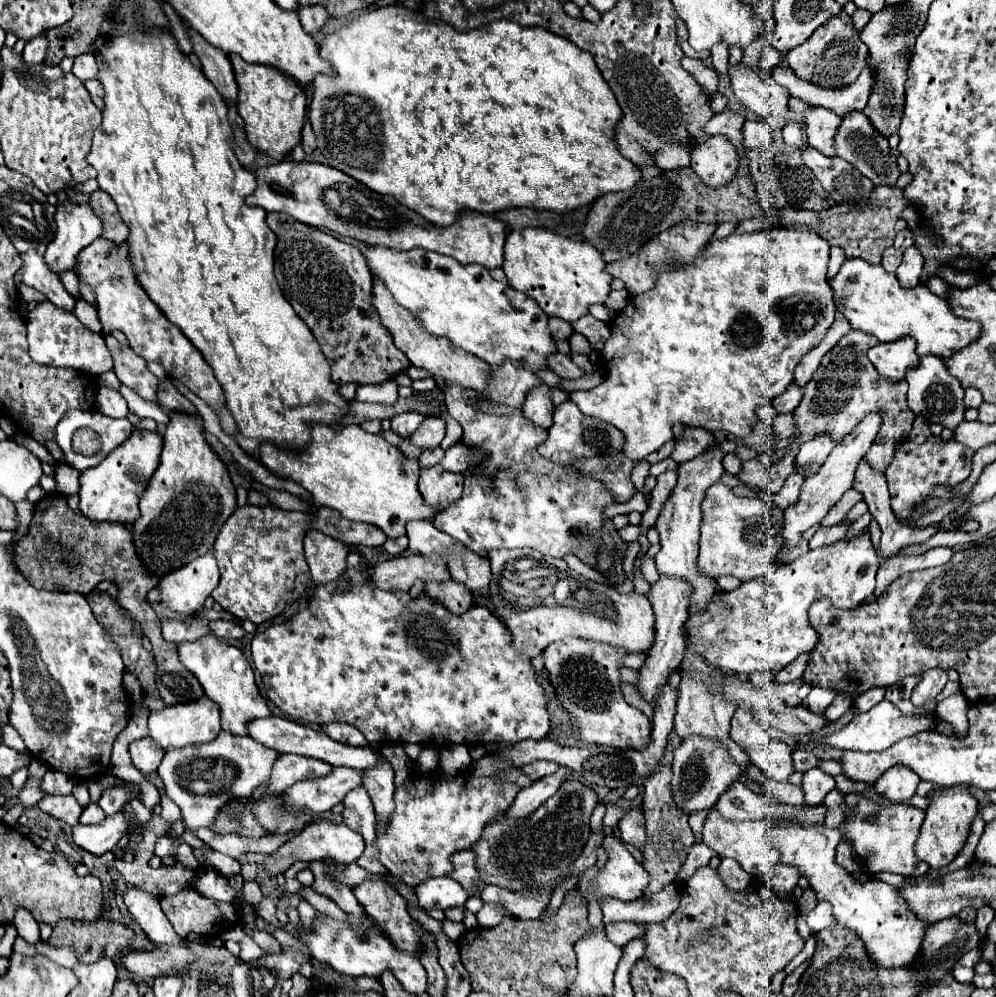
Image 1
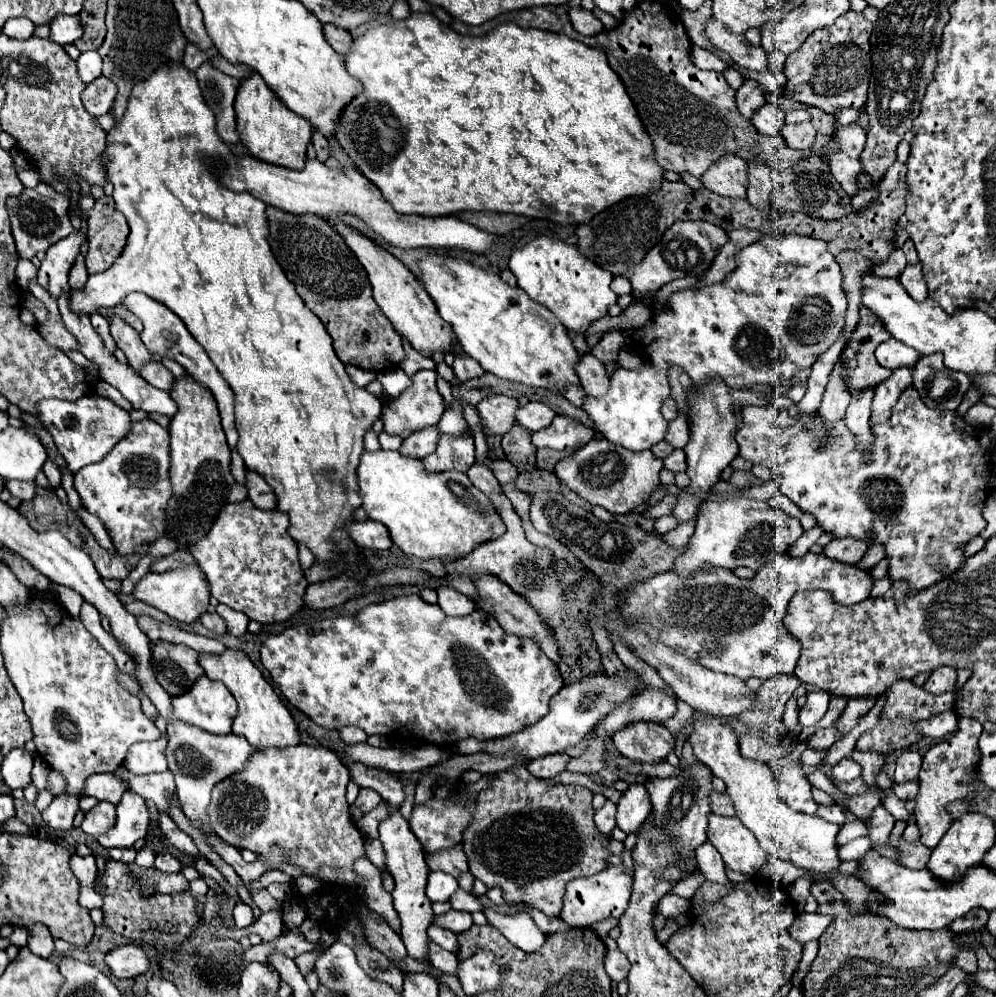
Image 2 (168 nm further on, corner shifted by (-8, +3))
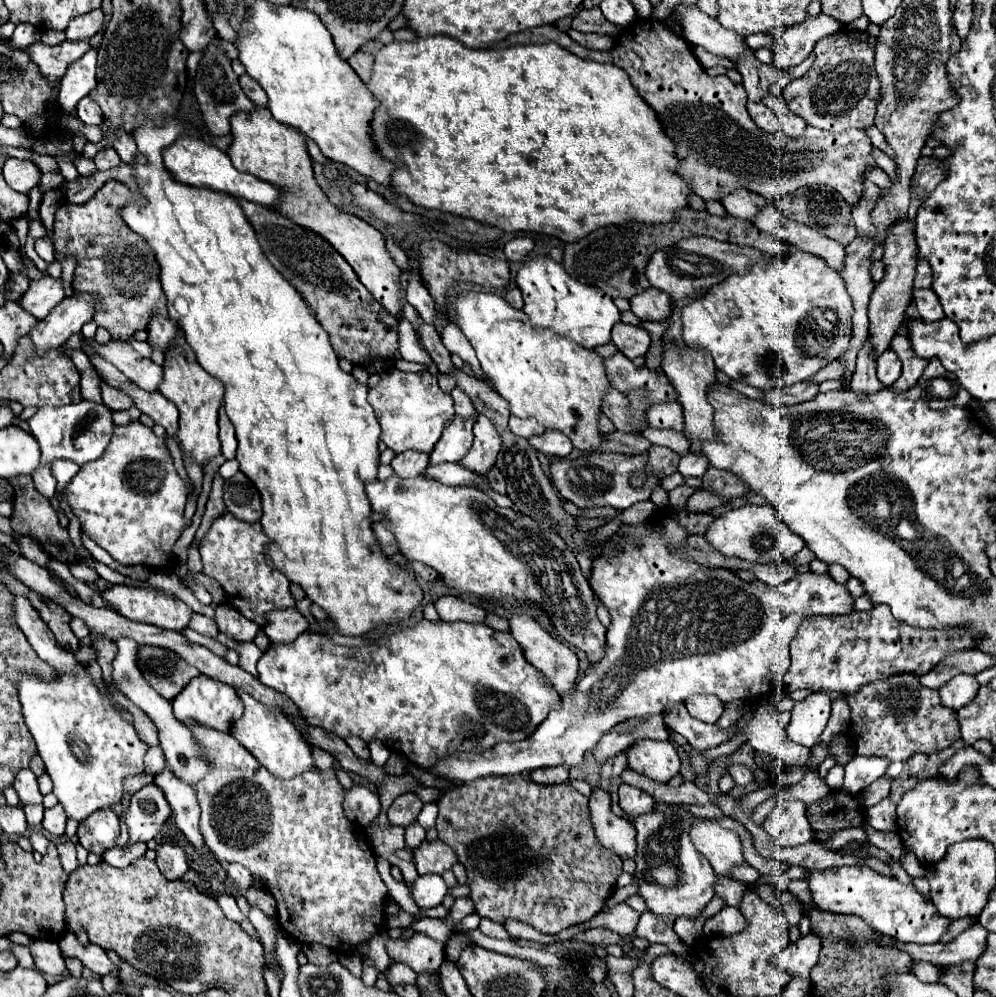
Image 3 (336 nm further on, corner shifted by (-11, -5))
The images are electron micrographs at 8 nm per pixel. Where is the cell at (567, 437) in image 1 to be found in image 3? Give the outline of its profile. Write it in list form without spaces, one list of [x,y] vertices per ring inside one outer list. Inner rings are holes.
[[[546,430],[540,436],[532,436],[530,444],[546,456],[560,456],[560,458],[566,458],[574,448],[568,436],[564,436],[560,430]]]

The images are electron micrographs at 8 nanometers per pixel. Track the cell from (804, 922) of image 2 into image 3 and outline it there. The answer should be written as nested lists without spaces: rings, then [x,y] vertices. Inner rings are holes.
[[[816,934],[800,936],[796,942],[790,942],[786,948],[782,948],[774,958],[772,964],[788,970],[792,976],[808,978],[810,970],[818,962],[818,952],[822,948],[822,942]]]

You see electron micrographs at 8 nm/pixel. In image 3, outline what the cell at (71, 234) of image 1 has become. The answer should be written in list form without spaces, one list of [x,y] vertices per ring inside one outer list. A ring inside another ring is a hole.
[[[42,276],[40,280],[30,282],[30,288],[20,298],[20,304],[24,310],[28,310],[38,320],[46,318],[54,306],[58,306],[64,300],[64,284],[62,278]]]

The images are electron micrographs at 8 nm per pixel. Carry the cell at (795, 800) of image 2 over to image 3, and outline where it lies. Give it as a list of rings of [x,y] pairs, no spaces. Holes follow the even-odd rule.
[[[802,800],[780,802],[764,820],[764,830],[780,848],[798,846],[814,840],[814,830],[808,822],[806,804]]]

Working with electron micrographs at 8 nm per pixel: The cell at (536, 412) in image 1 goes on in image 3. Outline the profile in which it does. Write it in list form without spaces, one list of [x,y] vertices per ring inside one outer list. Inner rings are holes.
[[[510,416],[510,430],[516,434],[516,436],[522,436],[522,438],[530,438],[530,436],[536,436],[536,434],[542,434],[544,432],[544,426],[536,420],[536,418],[518,418],[518,416]]]

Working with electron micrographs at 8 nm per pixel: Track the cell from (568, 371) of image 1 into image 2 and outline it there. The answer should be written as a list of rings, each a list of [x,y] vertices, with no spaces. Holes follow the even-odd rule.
[[[585,354],[577,364],[577,374],[583,390],[589,396],[603,396],[609,390],[609,374],[605,366],[591,354]]]

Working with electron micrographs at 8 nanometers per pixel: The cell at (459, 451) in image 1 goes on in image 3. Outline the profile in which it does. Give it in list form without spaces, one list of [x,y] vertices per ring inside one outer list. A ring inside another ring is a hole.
[[[454,388],[450,396],[454,398],[454,410],[460,418],[472,418],[476,414],[476,408],[474,408],[472,400],[464,392],[460,392],[460,388]]]

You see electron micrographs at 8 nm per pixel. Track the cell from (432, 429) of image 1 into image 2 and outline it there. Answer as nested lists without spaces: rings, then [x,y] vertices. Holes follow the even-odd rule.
[[[435,426],[431,428],[425,428],[425,430],[417,430],[413,432],[411,436],[407,436],[399,448],[399,452],[403,456],[409,456],[409,458],[425,458],[427,454],[431,454],[437,446],[437,440],[439,440],[439,430]]]

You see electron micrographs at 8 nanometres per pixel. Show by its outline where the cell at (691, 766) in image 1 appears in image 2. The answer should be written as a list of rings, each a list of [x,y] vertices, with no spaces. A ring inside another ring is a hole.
[[[697,762],[675,778],[651,778],[645,784],[647,792],[649,792],[651,806],[653,806],[651,814],[645,822],[645,824],[651,824],[651,828],[647,830],[649,844],[659,846],[669,840],[673,844],[673,848],[677,850],[677,858],[679,858],[677,864],[669,864],[663,872],[663,878],[667,882],[677,882],[681,878],[699,874],[699,870],[695,866],[685,866],[685,862],[693,860],[695,850],[707,840],[705,838],[707,814],[711,812],[709,810],[709,792],[713,790],[711,778],[713,778],[713,774],[709,772],[709,768],[705,768],[703,764]]]

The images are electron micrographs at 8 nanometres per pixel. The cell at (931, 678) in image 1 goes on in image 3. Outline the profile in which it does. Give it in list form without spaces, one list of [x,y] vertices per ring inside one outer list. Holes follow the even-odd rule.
[[[958,674],[952,680],[948,680],[944,686],[940,686],[938,694],[940,694],[944,706],[958,710],[976,696],[978,688],[980,688],[980,684],[974,680],[974,676]]]

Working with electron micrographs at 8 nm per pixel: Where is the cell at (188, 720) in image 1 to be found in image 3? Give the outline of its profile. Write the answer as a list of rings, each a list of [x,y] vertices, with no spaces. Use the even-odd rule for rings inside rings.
[[[198,676],[196,680],[190,680],[188,688],[184,688],[184,692],[180,692],[180,696],[172,700],[172,704],[174,704],[174,714],[180,722],[196,722],[204,728],[212,728],[218,732],[230,732],[232,724],[242,716],[244,710],[232,686],[226,686],[224,682],[212,680],[208,676]]]

